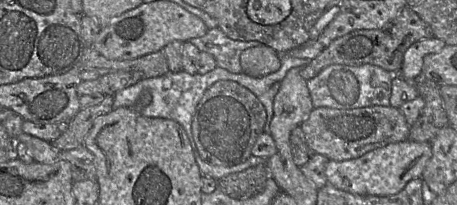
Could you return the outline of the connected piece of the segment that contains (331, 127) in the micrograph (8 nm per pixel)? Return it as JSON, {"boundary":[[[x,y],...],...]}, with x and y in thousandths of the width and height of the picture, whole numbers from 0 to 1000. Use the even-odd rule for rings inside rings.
{"boundary":[[[832,512],[775,532],[687,527],[656,620],[687,751],[733,785],[781,771],[823,722],[888,683],[897,634],[873,527]]]}

